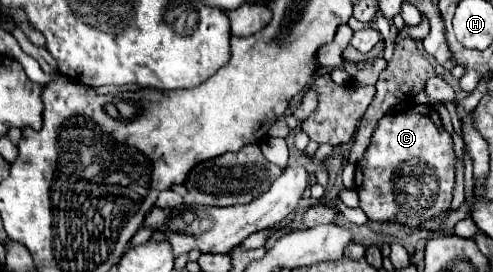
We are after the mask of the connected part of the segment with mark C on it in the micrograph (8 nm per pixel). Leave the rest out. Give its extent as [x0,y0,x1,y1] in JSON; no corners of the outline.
[355,104,455,228]

